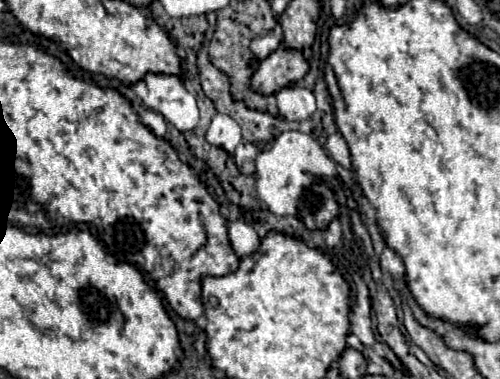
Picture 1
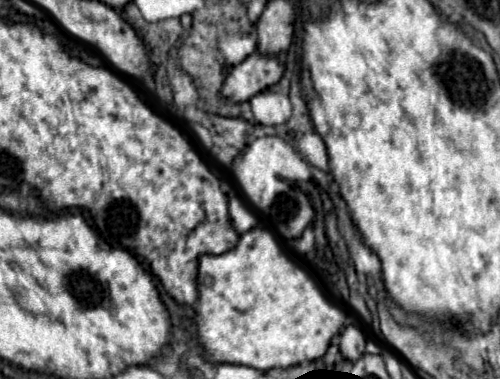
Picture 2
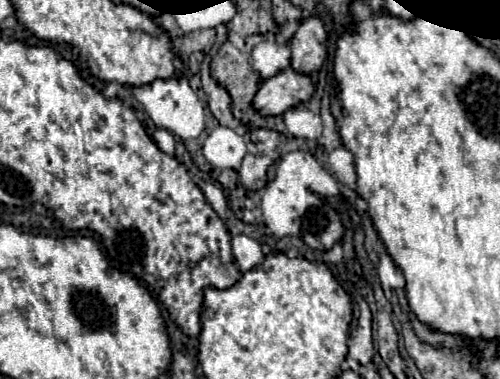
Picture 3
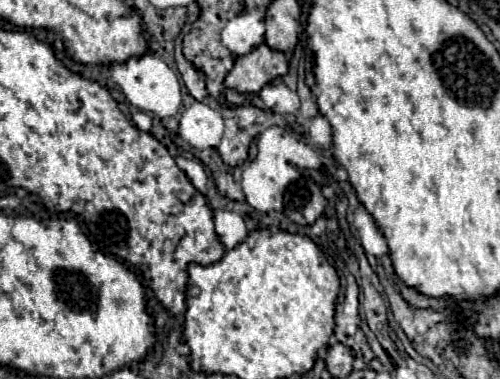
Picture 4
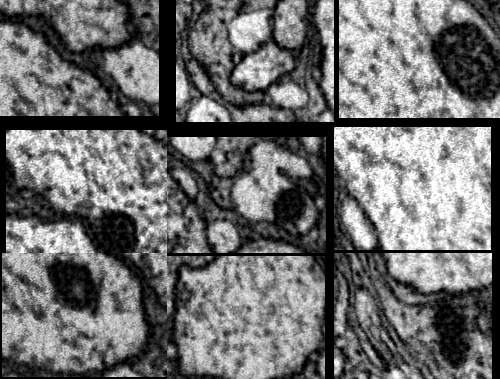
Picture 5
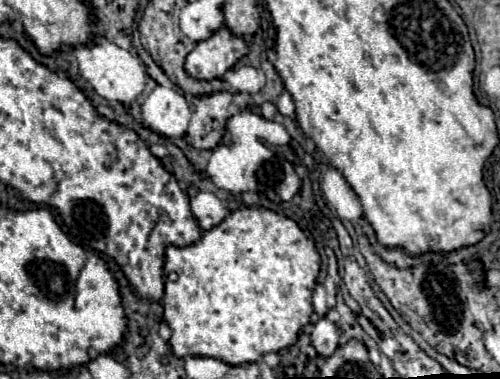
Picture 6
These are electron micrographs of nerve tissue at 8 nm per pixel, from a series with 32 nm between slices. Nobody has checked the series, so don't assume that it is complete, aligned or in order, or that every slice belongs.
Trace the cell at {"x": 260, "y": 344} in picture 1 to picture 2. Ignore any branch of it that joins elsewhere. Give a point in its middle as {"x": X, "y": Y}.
{"x": 278, "y": 299}

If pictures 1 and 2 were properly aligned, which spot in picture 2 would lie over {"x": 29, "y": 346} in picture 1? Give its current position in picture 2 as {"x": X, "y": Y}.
{"x": 21, "y": 332}

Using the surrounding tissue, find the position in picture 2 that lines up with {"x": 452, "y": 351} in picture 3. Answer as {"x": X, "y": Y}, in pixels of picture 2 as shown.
{"x": 433, "y": 326}

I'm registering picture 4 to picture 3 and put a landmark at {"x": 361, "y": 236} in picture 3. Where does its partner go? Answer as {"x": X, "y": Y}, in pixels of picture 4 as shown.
{"x": 344, "y": 207}

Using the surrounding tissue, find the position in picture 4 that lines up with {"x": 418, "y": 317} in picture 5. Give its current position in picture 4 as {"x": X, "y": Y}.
{"x": 427, "y": 317}

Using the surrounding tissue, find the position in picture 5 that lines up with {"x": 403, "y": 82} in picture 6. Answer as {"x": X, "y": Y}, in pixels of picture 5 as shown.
{"x": 441, "y": 106}

